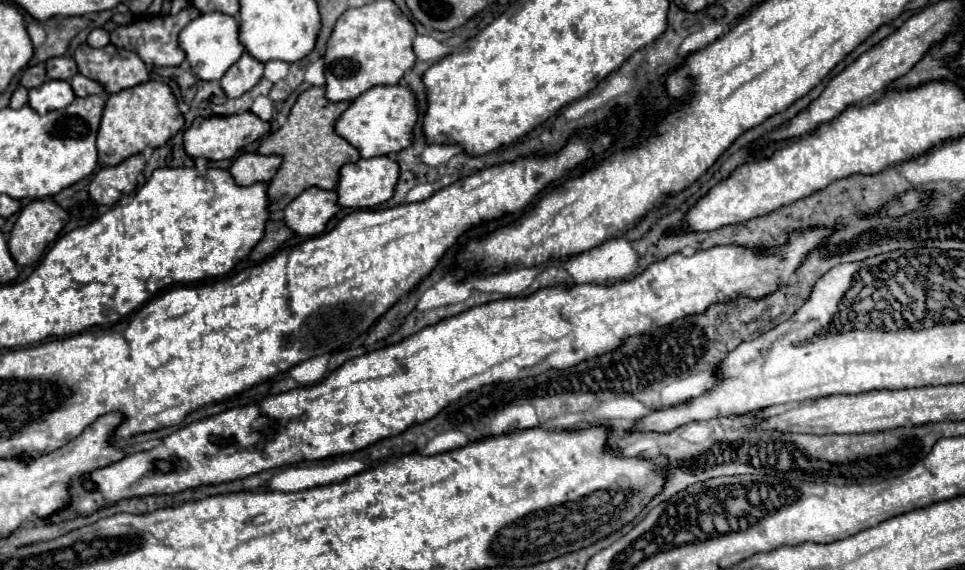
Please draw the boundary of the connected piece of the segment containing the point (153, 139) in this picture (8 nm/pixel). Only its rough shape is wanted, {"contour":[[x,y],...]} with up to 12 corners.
{"contour":[[172,89],[108,95],[96,149],[118,165],[184,127]]}

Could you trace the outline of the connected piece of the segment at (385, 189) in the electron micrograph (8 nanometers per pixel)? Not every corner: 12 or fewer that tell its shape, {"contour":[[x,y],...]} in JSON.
{"contour":[[358,159],[340,169],[338,205],[372,209],[392,197],[398,163]]}

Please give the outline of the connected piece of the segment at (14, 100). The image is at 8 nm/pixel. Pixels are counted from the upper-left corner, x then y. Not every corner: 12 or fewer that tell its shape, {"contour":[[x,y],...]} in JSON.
{"contour":[[18,85],[10,107],[20,109],[28,103],[28,89]]}

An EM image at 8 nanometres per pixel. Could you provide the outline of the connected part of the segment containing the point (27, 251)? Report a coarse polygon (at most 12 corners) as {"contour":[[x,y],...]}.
{"contour":[[50,199],[18,215],[8,249],[32,265],[56,241],[68,213]]}

